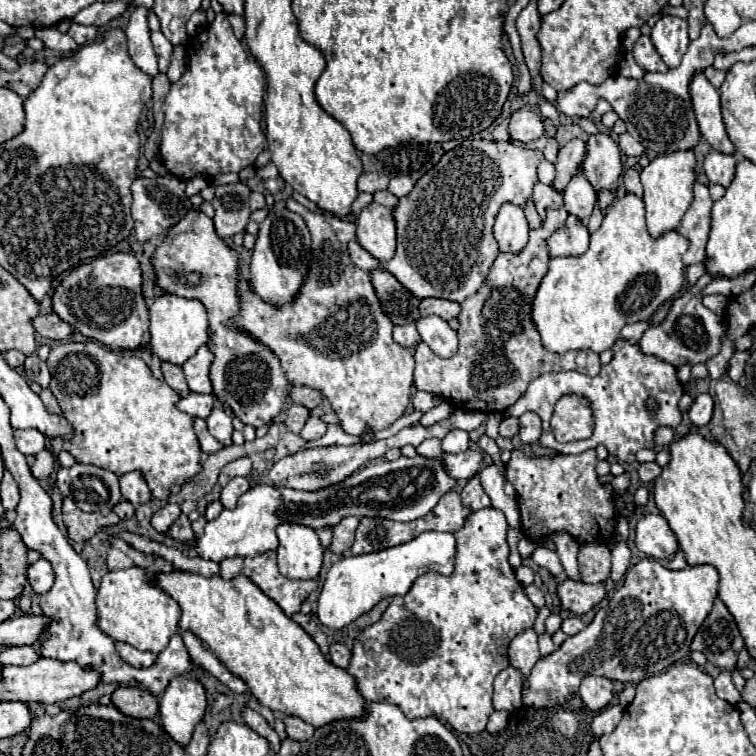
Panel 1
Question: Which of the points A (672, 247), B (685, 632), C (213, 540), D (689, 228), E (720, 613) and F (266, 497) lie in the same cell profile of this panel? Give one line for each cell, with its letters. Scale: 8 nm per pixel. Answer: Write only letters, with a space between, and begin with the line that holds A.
A
B
C F
D
E

